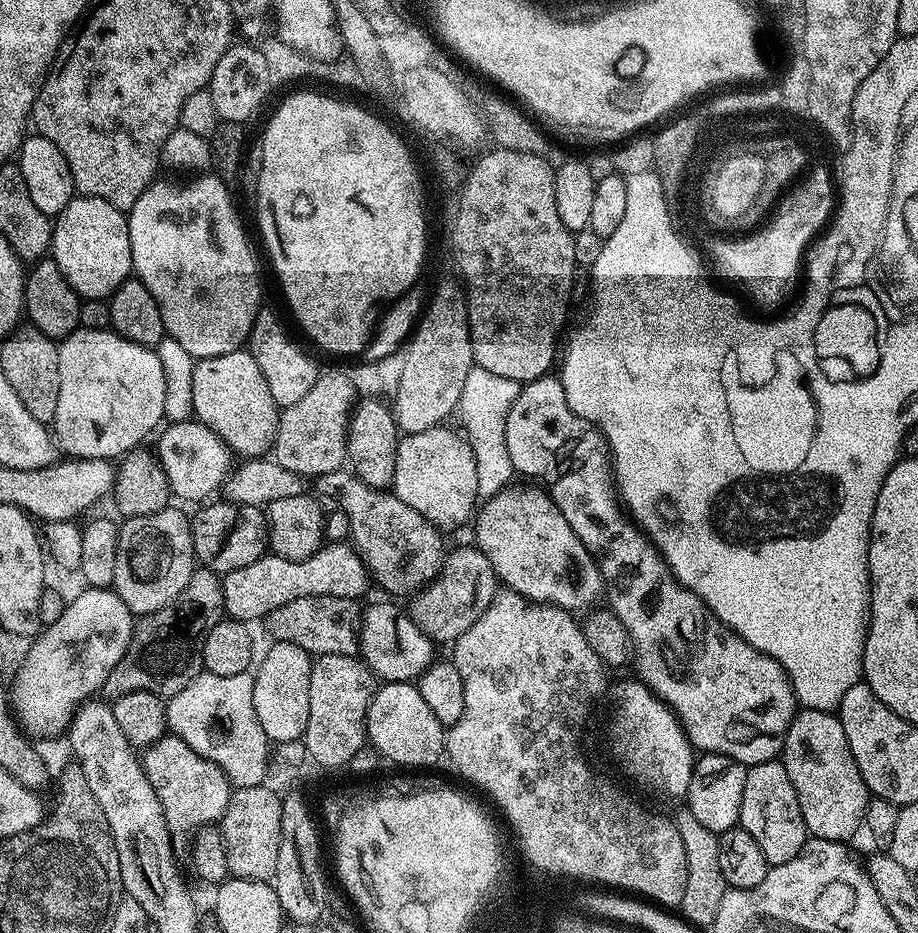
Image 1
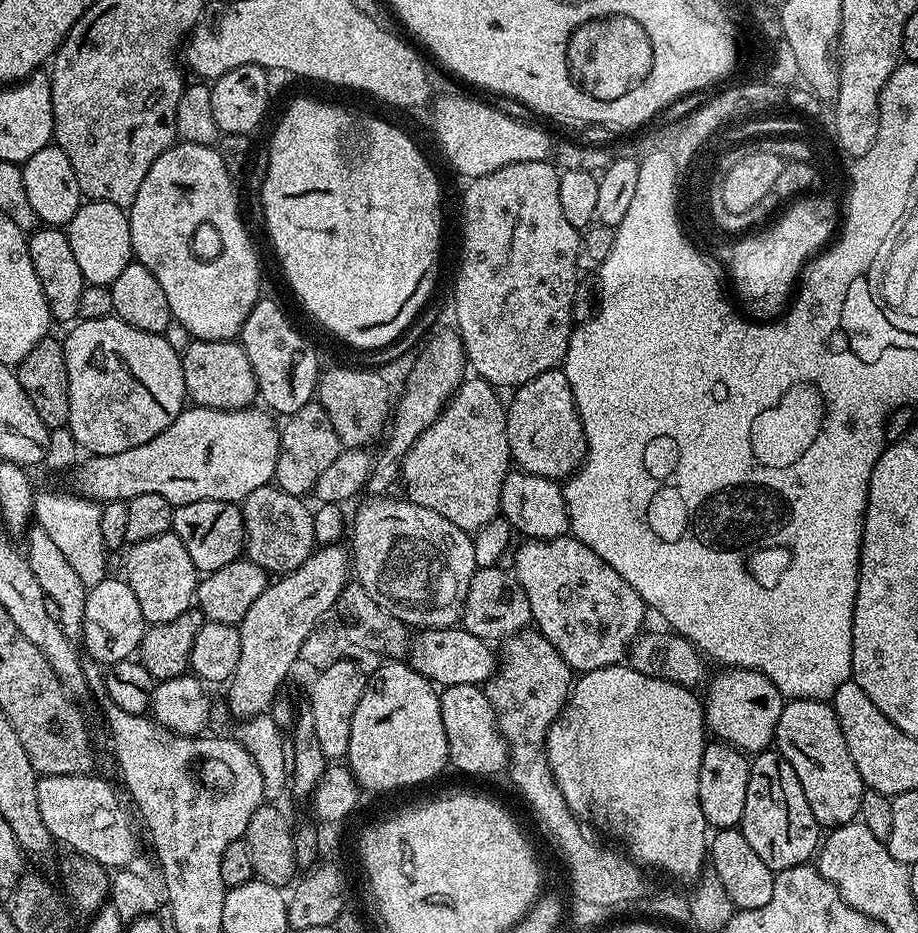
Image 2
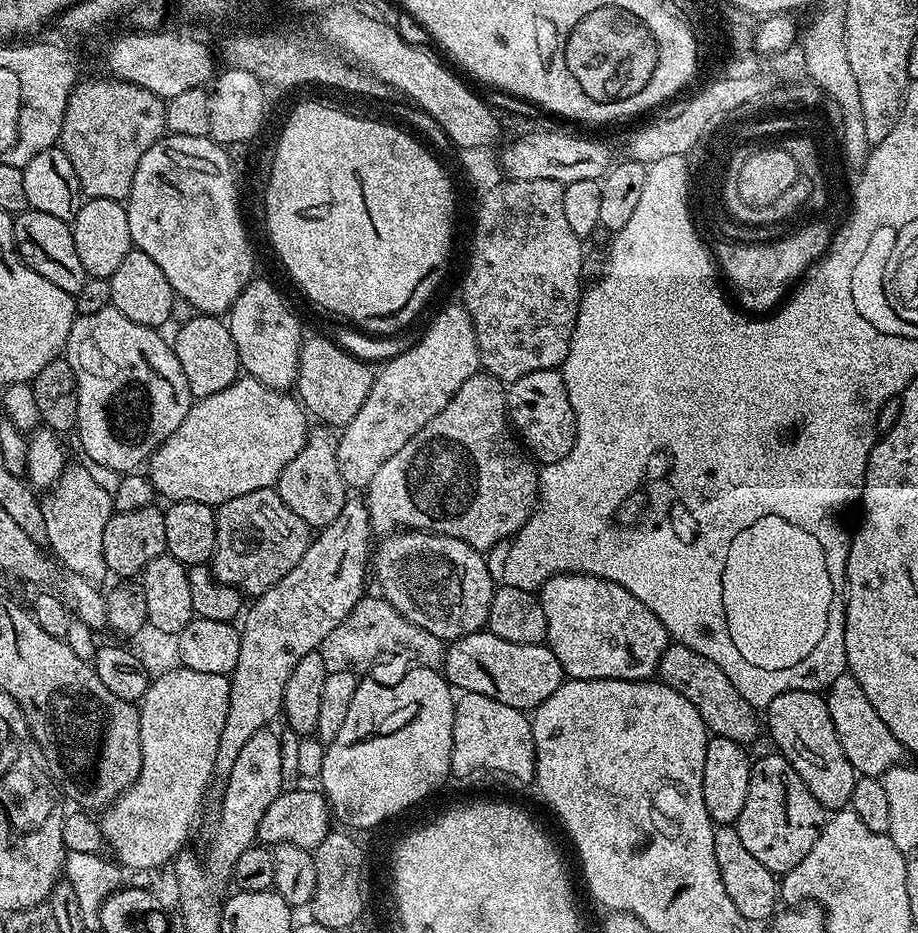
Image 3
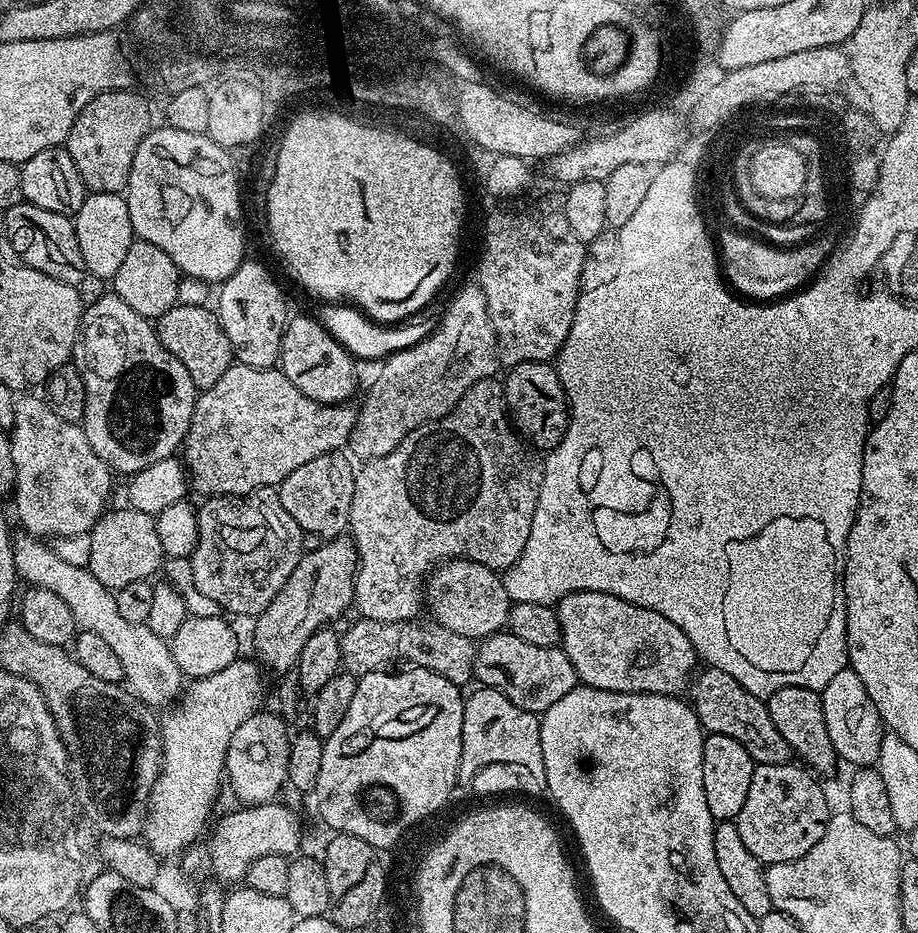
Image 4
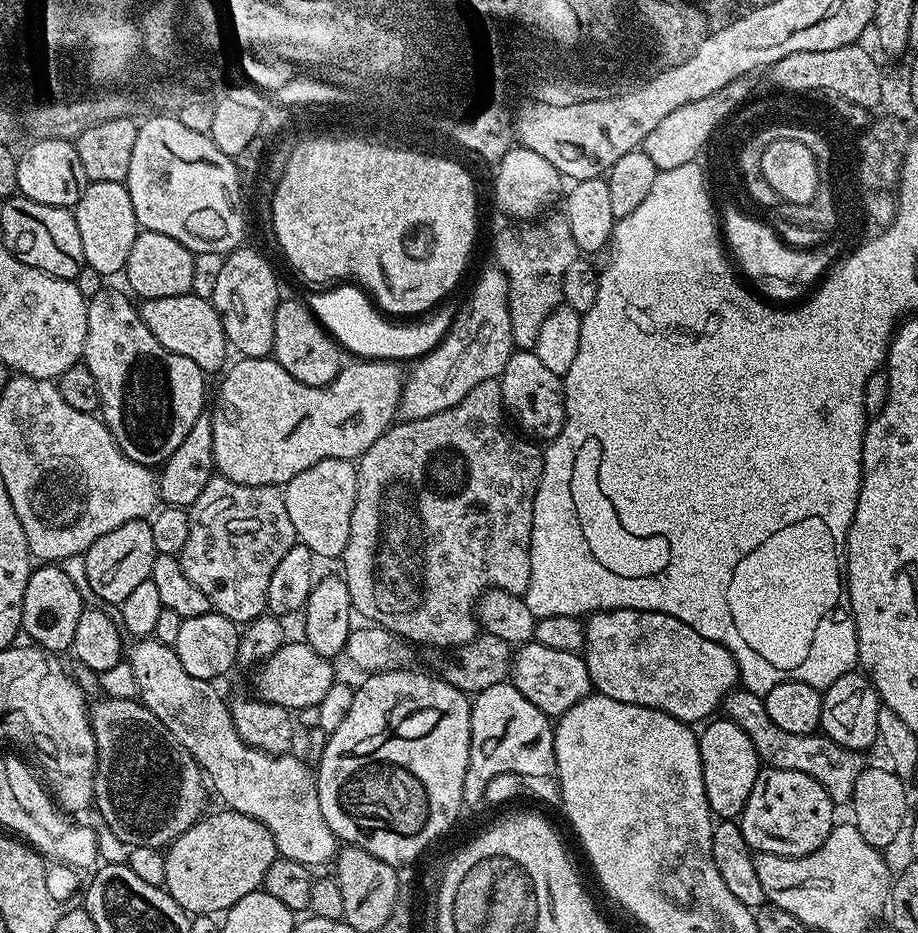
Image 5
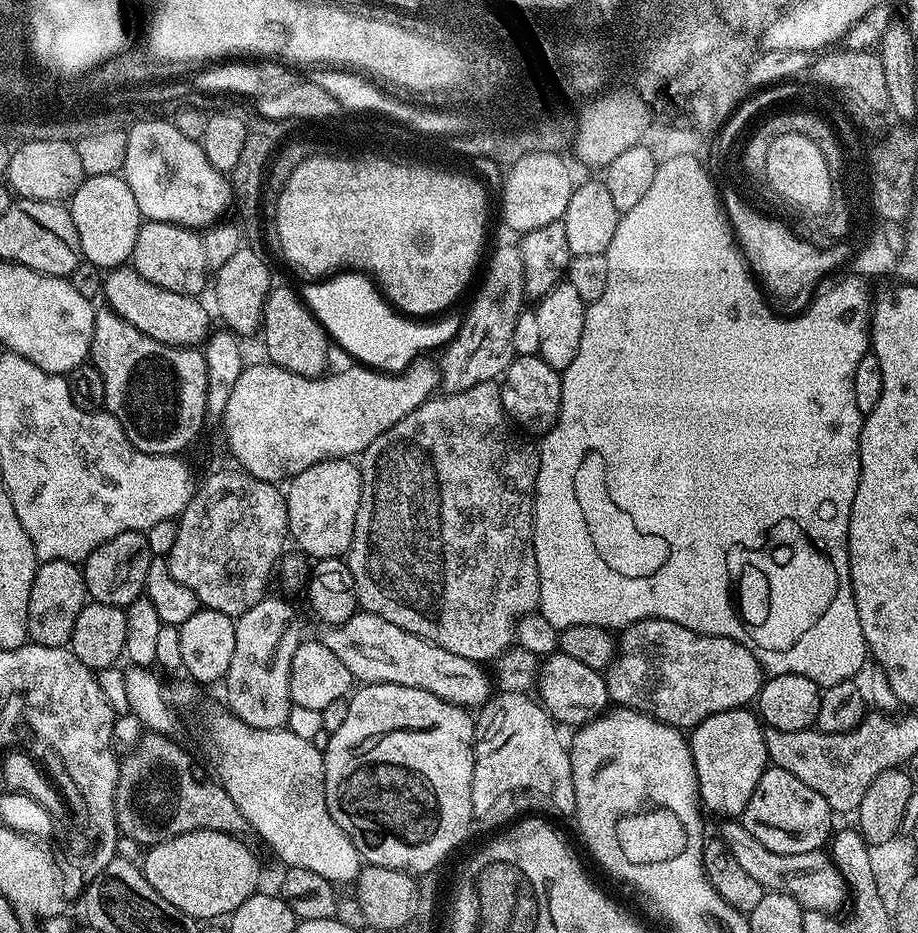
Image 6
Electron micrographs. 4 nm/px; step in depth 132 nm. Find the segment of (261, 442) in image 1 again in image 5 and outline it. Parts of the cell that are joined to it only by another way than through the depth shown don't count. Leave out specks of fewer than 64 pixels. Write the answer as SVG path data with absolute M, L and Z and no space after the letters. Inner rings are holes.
M187 292L174 298L143 301L139 309L142 322L146 322L150 334L154 334L154 338L158 338L166 350L182 354L182 358L190 358L190 362L194 362L194 366L206 374L219 373L225 367L224 359L230 353L230 345L211 300L203 300Z

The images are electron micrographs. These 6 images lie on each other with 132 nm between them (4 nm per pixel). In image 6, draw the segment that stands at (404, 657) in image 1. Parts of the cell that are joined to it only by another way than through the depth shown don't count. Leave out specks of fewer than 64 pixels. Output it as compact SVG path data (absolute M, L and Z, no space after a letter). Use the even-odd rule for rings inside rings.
M559 650L553 652L540 665L539 692L539 703L553 721L560 726L563 724L572 724L571 726L589 724L590 721L604 715L610 704L607 679L590 666L576 661L575 658L570 658L570 654Z

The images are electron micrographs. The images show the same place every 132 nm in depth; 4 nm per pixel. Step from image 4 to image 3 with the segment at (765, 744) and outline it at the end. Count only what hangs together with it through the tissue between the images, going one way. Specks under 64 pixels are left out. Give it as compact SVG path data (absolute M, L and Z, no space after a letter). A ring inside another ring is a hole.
M669 643L660 659L658 679L661 684L678 690L678 694L682 694L682 698L686 698L690 706L698 710L712 736L730 738L745 746L751 746L759 738L760 732L762 736L762 720L756 717L759 715L752 704L746 702L746 698L734 690L734 682L730 682L730 678L726 678L726 674L722 674L722 670L714 666L710 658L702 658L698 650L690 650L690 646L685 644Z

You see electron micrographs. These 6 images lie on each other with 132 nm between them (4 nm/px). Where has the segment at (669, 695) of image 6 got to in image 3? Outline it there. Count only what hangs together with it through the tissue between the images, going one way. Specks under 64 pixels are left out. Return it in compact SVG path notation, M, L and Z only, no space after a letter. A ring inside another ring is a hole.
M564 572L560 576L551 576L540 589L538 589L542 614L546 614L546 626L548 627L548 649L558 658L565 677L569 680L651 680L657 675L660 659L670 643L670 637L666 626L655 616L645 604L638 602L630 590L618 586L613 580L603 580L600 576L586 576L582 572Z

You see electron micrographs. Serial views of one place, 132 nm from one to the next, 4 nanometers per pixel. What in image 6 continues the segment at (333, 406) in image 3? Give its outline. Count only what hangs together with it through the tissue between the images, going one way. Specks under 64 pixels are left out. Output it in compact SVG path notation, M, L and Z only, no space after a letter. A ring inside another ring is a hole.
M274 286L268 291L264 303L262 321L262 337L264 336L264 352L269 361L277 364L282 370L290 370L299 376L325 375L328 364L328 344L330 337L321 326L320 320L312 309L304 303L301 293L292 288Z

